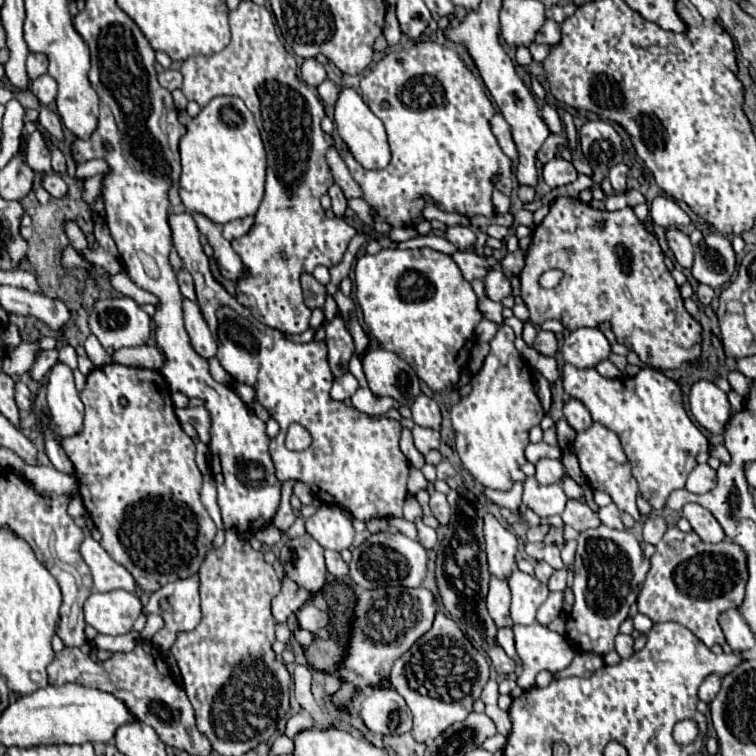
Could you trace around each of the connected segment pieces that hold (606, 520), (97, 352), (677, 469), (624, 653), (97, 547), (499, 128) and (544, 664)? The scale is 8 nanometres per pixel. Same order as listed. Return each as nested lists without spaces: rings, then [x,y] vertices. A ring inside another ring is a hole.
[[[615,504],[599,508],[599,520],[609,528],[615,528],[615,530],[623,528],[623,522],[621,522],[621,516],[619,516],[619,510]]]
[[[89,334],[87,340],[85,340],[85,352],[87,352],[89,360],[95,366],[103,366],[103,364],[109,364],[111,362],[111,356],[103,350],[103,346],[99,344],[99,340],[93,334]]]
[[[565,364],[563,386],[569,396],[587,406],[593,422],[617,432],[641,496],[655,510],[663,510],[669,494],[677,488],[685,488],[687,474],[697,466],[697,454],[709,448],[707,438],[683,408],[683,392],[679,384],[649,366],[641,368],[637,376],[605,378],[595,368],[579,370]]]
[[[619,634],[617,636],[617,640],[615,640],[615,650],[617,650],[617,654],[621,656],[621,658],[629,658],[631,654],[633,654],[633,638],[631,636],[623,636],[623,634]]]
[[[89,534],[81,544],[81,556],[85,564],[91,568],[93,586],[97,592],[111,592],[111,590],[135,592],[135,580],[131,572],[125,566],[117,564],[103,550],[103,546],[97,540],[93,540]]]
[[[497,112],[495,116],[493,116],[493,120],[491,120],[491,128],[493,128],[493,134],[497,136],[497,140],[499,140],[499,146],[501,146],[501,150],[513,160],[513,164],[517,164],[517,146],[515,146],[515,142],[513,142],[513,138],[511,138],[511,126],[505,122],[505,118]]]
[[[539,622],[531,626],[513,624],[513,634],[517,654],[523,662],[523,674],[517,678],[517,684],[523,690],[533,688],[535,676],[541,670],[559,672],[567,668],[575,656],[575,650],[563,636]]]

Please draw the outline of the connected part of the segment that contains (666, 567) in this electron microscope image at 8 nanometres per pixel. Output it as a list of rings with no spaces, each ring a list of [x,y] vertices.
[[[671,526],[655,546],[651,570],[637,596],[637,608],[653,622],[677,622],[687,626],[707,646],[725,644],[717,616],[727,608],[739,608],[745,598],[747,562],[741,546],[725,538],[719,544],[705,544],[695,532],[685,534]]]

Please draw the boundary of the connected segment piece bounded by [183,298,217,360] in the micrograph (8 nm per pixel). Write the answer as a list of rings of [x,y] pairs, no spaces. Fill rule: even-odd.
[[[183,298],[183,316],[185,316],[185,330],[191,338],[197,354],[201,354],[207,360],[213,358],[217,354],[217,344],[211,336],[211,330],[207,326],[201,310],[199,310],[199,304]]]

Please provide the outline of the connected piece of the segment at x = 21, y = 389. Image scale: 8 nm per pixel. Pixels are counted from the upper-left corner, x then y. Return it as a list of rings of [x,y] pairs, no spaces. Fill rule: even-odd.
[[[17,382],[17,384],[15,384],[15,400],[17,400],[19,410],[31,410],[33,396],[31,396],[29,388],[27,388],[23,382]]]

